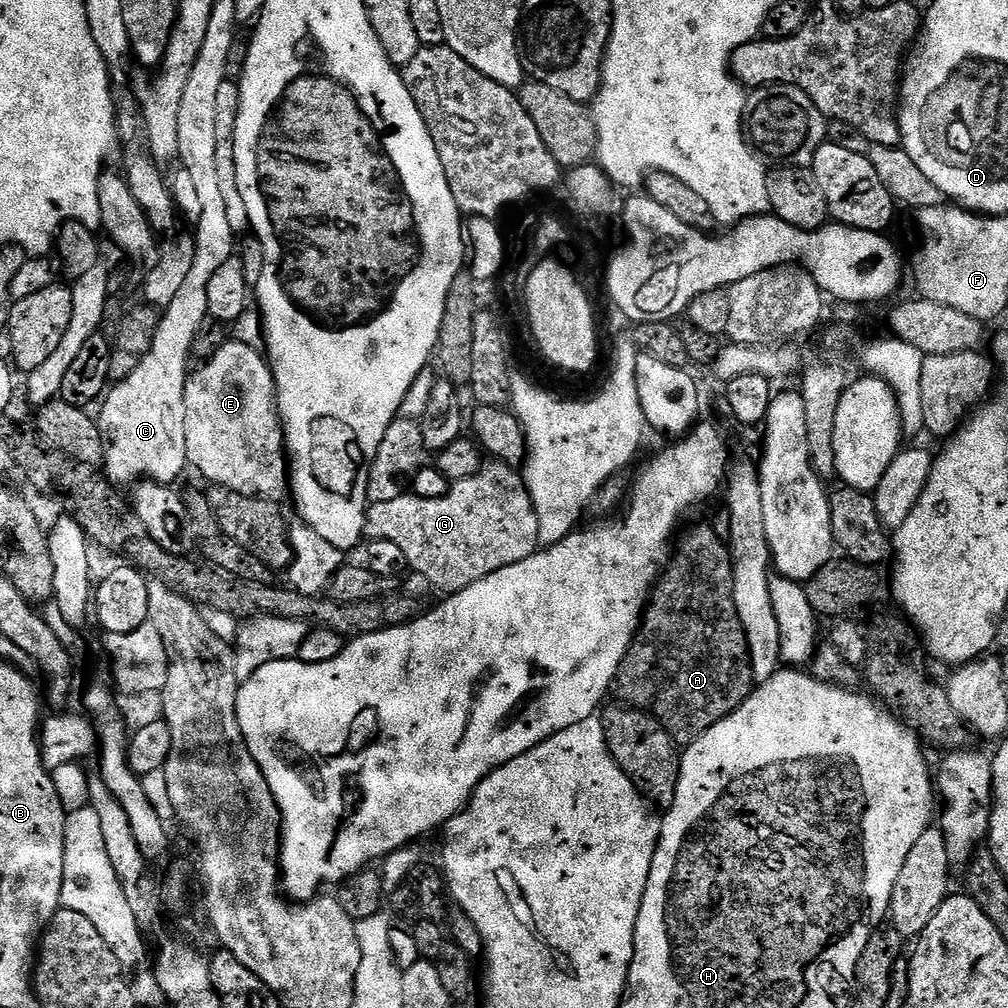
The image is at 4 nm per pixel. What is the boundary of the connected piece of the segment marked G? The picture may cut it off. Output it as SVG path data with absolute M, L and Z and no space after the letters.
M477 470L465 480L457 480L444 496L423 500L415 494L401 494L390 502L369 503L368 513L362 516L362 532L367 539L392 542L404 555L404 563L413 568L428 584L433 584L445 597L482 582L490 574L514 562L522 562L537 551L537 518L525 493L512 489L512 484L500 472Z

